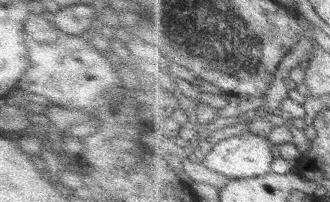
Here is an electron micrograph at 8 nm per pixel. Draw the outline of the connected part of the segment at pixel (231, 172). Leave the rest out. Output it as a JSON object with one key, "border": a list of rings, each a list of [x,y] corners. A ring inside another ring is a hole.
{"border":[[[244,131],[215,143],[202,162],[229,179],[262,177],[273,171],[273,143],[267,137]]]}

